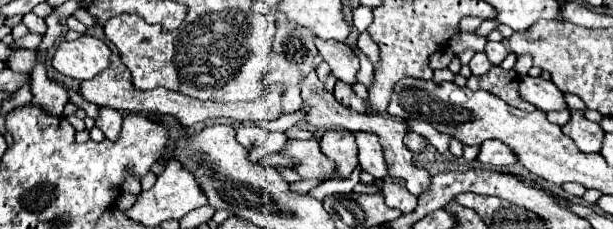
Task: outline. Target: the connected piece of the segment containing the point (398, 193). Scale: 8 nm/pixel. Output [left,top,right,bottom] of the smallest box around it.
[383,181,417,213]

